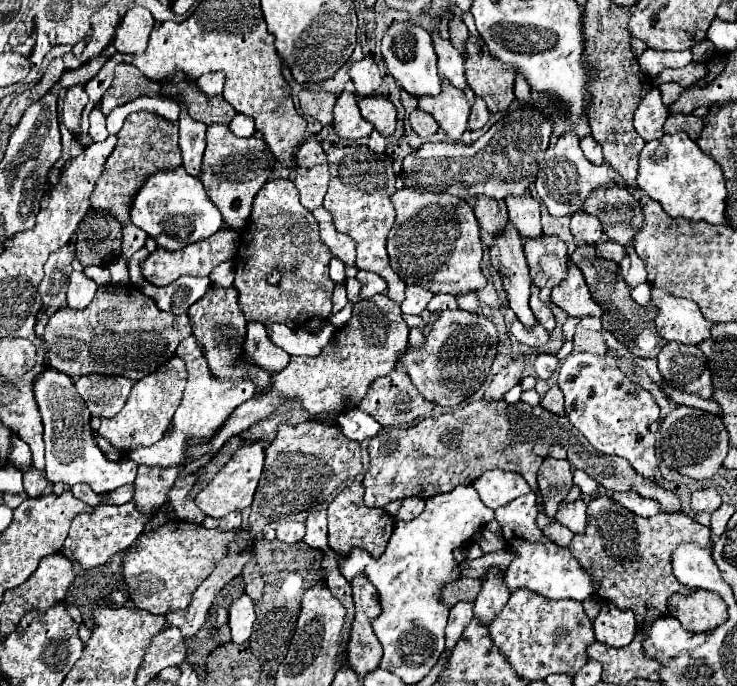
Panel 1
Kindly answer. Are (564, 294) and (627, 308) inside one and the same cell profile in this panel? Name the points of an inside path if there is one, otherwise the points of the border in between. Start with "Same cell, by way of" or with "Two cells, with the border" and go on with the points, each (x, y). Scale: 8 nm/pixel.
Two cells, with the border (569, 263), (575, 264), (582, 271), (592, 298), (603, 310), (602, 319)

